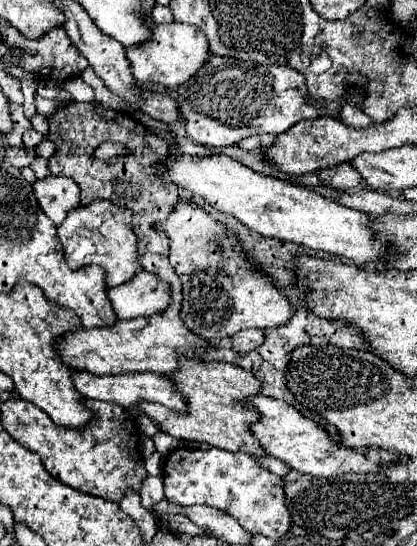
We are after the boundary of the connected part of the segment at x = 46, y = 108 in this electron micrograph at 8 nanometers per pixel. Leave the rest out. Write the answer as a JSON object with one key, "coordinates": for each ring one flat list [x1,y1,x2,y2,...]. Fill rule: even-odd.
{"coordinates":[[36,96,36,106,38,106,38,114,44,116,46,120,50,120,50,118,56,114,56,110,58,110,58,104,56,104,56,102,44,100,44,98,40,98,40,96]]}

